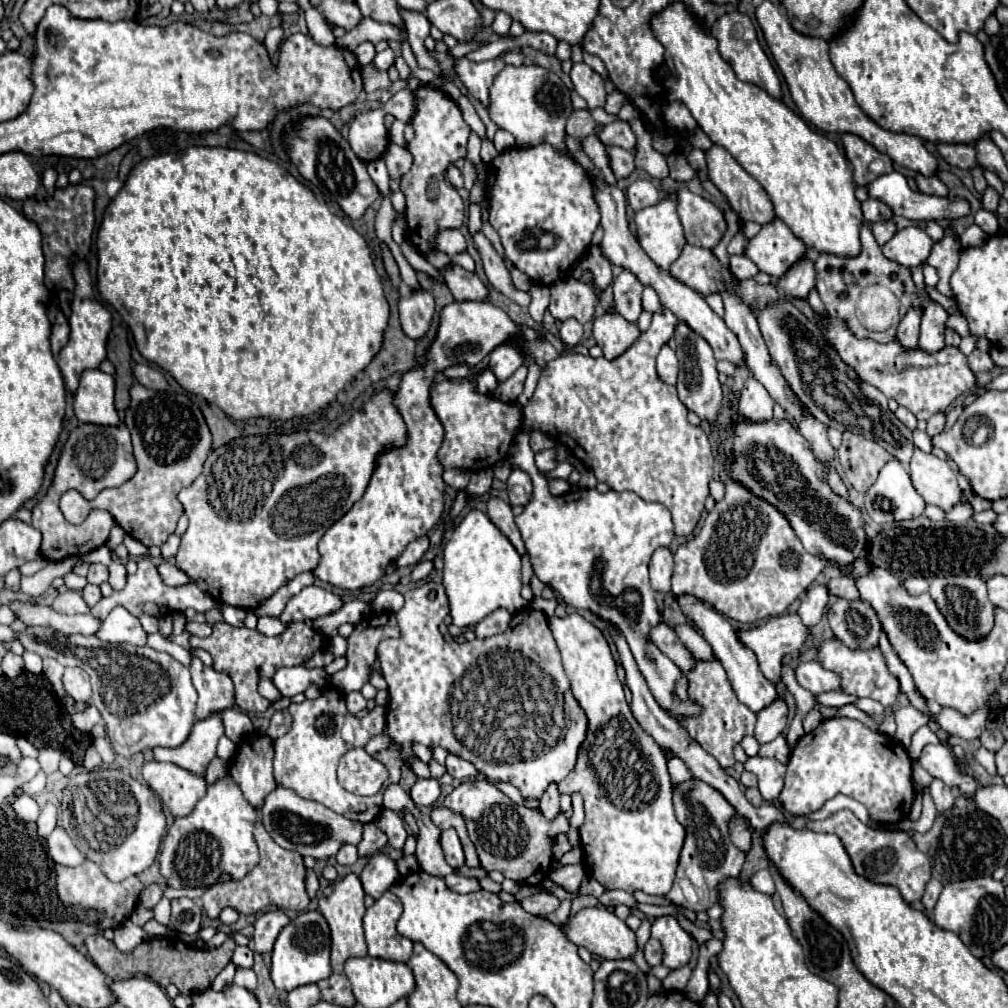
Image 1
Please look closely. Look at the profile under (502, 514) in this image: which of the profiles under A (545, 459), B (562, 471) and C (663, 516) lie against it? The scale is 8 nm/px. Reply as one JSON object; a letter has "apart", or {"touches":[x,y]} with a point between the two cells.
{"A":"apart","B":"apart","C":{"touches":[521,535]}}

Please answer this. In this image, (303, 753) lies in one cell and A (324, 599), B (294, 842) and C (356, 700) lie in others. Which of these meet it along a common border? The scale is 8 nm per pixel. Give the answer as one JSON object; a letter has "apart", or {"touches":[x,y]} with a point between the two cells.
{"A":"apart","B":{"touches":[320,803]},"C":{"touches":[347,707]}}

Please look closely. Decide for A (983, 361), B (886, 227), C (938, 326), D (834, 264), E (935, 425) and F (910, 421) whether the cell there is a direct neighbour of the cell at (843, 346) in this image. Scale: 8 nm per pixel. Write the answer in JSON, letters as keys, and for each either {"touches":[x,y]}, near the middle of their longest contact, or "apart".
{"A":{"touches":[970,367]},"B":"apart","C":{"touches":[931,353]},"D":{"touches":[853,333]},"E":{"touches":[934,415]},"F":{"touches":[909,411]}}

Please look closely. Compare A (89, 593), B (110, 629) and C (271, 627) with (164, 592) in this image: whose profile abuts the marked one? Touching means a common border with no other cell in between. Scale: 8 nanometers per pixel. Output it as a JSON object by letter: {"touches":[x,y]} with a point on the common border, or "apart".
{"A":{"touches":[96,602]},"B":{"touches":[124,607]},"C":"apart"}

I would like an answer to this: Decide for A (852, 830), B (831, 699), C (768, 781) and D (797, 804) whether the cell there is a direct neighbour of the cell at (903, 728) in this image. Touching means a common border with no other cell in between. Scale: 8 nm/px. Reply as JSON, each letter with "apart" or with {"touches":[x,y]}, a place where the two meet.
{"A":"apart","B":"apart","C":"apart","D":{"touches":[900,743]}}

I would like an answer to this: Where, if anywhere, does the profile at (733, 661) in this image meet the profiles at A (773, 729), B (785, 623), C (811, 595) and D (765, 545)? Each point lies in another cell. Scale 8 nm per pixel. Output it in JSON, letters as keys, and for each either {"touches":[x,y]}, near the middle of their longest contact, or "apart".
{"A":{"touches":[768,705]},"B":{"touches":[756,659]},"C":"apart","D":{"touches":[705,604]}}

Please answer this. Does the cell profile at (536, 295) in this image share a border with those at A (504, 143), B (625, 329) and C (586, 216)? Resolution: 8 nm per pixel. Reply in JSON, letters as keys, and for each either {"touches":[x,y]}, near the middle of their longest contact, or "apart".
{"A":"apart","B":"apart","C":{"touches":[541,285]}}

